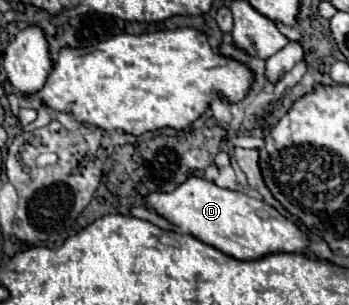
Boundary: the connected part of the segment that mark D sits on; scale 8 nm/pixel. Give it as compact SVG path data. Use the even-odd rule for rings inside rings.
M189 176L173 192L151 192L145 196L145 202L147 208L163 216L179 232L187 232L239 260L257 260L271 252L305 252L305 246L309 244L309 238L293 222L263 200L219 188L199 176ZM259 210L265 210L267 218L261 218Z

